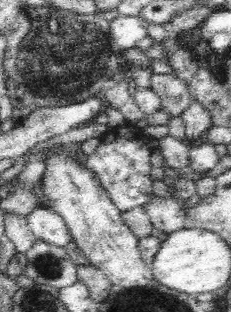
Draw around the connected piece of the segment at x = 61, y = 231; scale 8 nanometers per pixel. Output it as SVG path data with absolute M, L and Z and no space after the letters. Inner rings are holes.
M37 205L29 212L26 219L36 239L61 247L73 241L66 222L50 207Z

